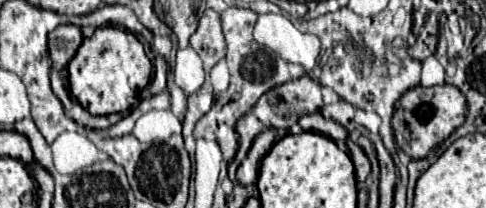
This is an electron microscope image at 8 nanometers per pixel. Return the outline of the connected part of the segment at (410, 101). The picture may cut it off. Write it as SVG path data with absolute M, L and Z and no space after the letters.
M438 85L438 87L414 87L406 91L400 99L400 107L394 111L392 129L398 147L410 159L424 159L434 147L438 147L444 139L452 135L466 119L466 97L454 85Z

